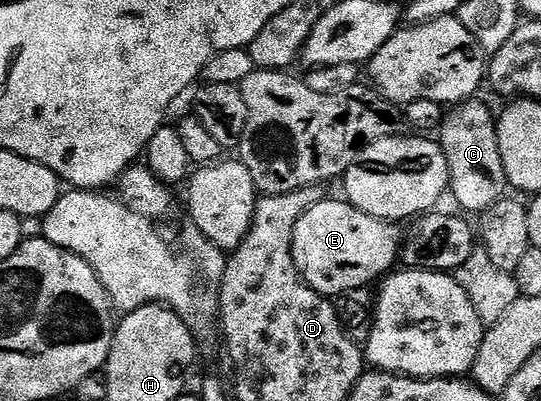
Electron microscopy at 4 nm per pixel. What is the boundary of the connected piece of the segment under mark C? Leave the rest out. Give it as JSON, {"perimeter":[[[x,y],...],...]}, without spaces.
{"perimeter":[[[469,100],[451,107],[444,115],[438,141],[446,156],[451,197],[456,197],[462,209],[469,210],[464,212],[479,216],[486,208],[490,208],[490,204],[505,197],[509,184],[506,168],[502,164],[502,152],[498,148],[496,118],[480,100]]]}

